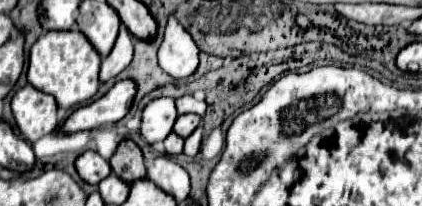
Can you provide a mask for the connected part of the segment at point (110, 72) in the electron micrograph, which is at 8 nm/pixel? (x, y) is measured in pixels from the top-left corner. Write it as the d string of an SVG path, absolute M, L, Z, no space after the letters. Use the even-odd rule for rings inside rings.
M120 25L120 33L118 33L118 39L116 39L116 45L110 51L110 55L102 61L100 81L108 81L108 79L116 77L120 71L124 71L132 61L132 53L134 53L132 35L130 35L126 25Z

